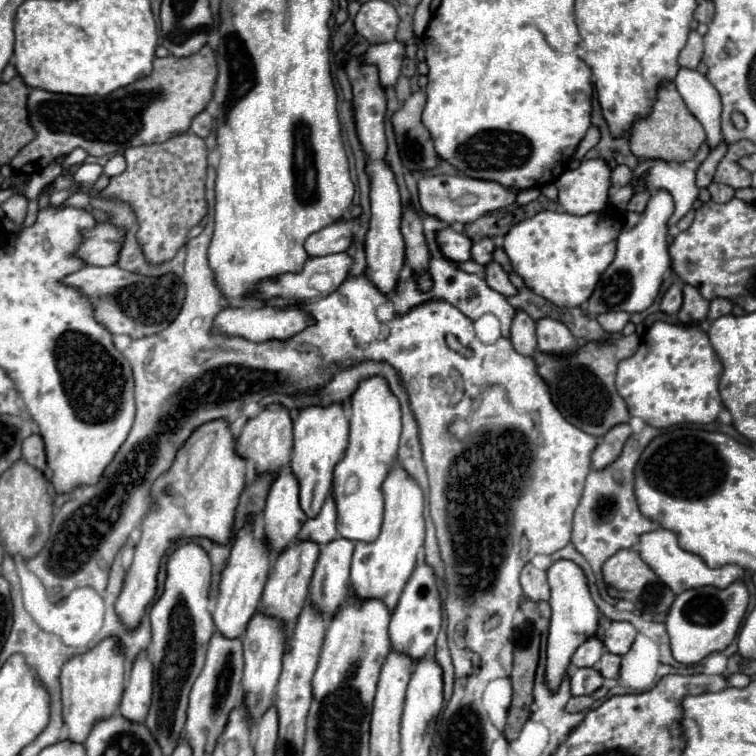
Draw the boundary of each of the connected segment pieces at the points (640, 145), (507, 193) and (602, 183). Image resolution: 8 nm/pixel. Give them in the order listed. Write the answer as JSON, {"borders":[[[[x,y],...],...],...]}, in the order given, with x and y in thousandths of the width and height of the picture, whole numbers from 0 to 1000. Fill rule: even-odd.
{"borders":[[[[878,106],[870,114],[862,148],[854,156],[841,159],[833,172],[833,198],[841,209],[873,209],[881,214],[907,214],[918,209],[921,198],[931,185],[934,185],[934,177],[929,164],[910,148],[889,106]],[[881,148],[884,148],[884,156],[878,156]]],[[[606,230],[558,233],[553,238],[553,257],[556,257],[558,278],[569,286],[577,286],[579,291],[585,291],[590,296],[627,294],[646,280],[680,270],[680,265],[683,265],[683,254],[672,251],[667,246],[659,246],[659,241],[638,241],[630,235],[616,235],[616,233],[606,233]]],[[[796,209],[770,212],[762,225],[746,228],[735,238],[741,272],[759,286],[794,283],[804,270],[807,228],[804,214]]]]}

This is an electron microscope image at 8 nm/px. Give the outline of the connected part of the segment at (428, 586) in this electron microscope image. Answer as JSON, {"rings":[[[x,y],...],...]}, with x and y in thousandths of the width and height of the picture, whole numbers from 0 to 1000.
{"rings":[[[558,743],[550,749],[550,754],[548,754],[545,765],[540,767],[540,772],[529,788],[529,796],[519,812],[519,820],[516,820],[519,860],[526,865],[537,865],[548,876],[553,876],[571,860],[577,841],[582,836],[582,825],[585,825],[585,804],[582,804],[582,786],[577,778],[577,765],[574,765],[574,757],[569,754],[569,749],[563,749]]]}

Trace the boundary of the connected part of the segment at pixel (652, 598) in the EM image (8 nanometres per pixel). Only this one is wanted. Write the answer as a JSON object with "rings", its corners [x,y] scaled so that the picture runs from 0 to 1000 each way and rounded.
{"rings":[[[828,725],[828,728],[820,728],[817,733],[812,733],[799,746],[799,765],[802,765],[807,788],[833,794],[841,802],[841,807],[847,807],[849,812],[852,810],[860,810],[860,812],[881,810],[881,804],[892,796],[889,780],[873,770],[873,765],[865,759],[865,754],[847,738],[844,728],[839,728],[839,725]]]}

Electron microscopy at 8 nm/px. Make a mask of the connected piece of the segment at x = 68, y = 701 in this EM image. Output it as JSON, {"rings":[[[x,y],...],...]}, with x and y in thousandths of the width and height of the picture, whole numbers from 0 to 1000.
{"rings":[[[151,844],[135,847],[119,862],[93,870],[79,894],[82,905],[82,950],[90,960],[90,979],[101,984],[111,984],[119,966],[130,952],[148,950],[156,939],[156,929],[164,913],[164,865],[156,860],[156,849]]]}

